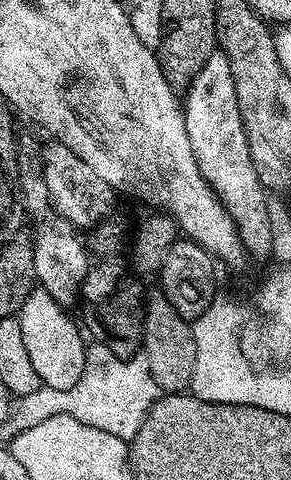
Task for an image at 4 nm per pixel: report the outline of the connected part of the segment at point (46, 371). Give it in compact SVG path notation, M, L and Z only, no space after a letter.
M36 287L29 293L17 316L32 367L40 376L43 386L52 390L68 390L74 387L80 381L86 366L87 344L67 313L67 308L56 303L56 299L46 289Z

